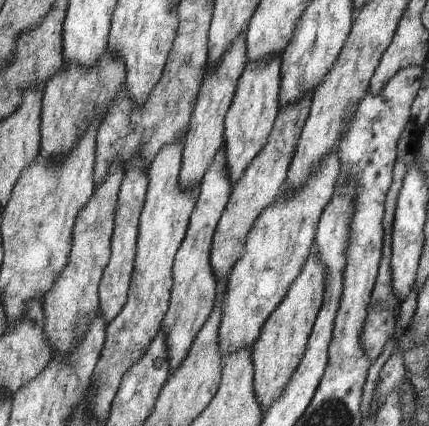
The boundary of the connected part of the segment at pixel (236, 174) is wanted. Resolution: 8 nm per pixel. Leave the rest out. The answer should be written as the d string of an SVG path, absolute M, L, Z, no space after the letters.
M278 54L258 62L248 62L237 80L236 90L224 120L225 164L227 177L231 187L250 164L250 161L264 146L268 133L271 131L276 118L279 102L277 101L280 88L280 65Z

